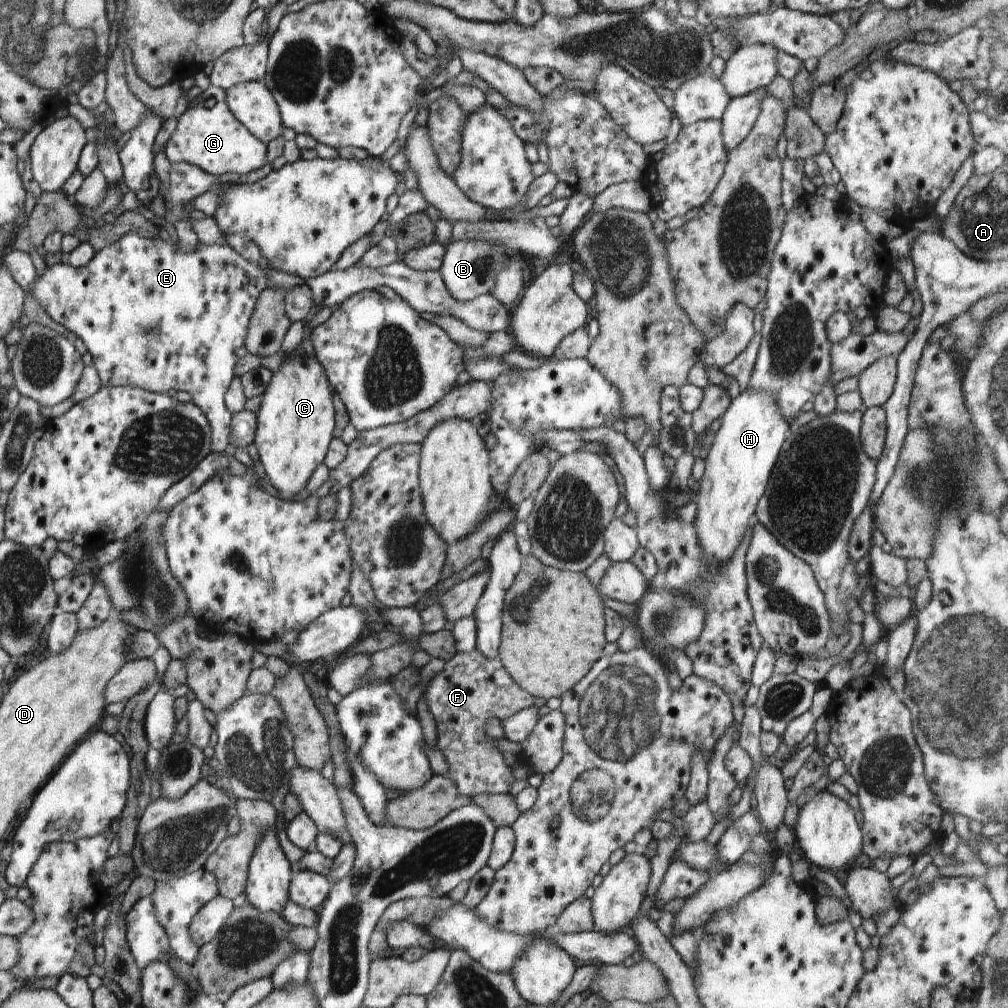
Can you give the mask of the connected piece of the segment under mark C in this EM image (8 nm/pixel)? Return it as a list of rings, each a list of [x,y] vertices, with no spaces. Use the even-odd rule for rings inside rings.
[[[301,351],[286,356],[280,370],[271,374],[257,412],[254,443],[266,478],[284,501],[302,491],[315,469],[323,463],[335,429],[336,410],[332,387],[324,368],[315,358]]]

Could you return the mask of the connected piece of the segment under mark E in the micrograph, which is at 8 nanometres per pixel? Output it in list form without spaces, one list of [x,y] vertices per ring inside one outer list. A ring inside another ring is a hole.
[[[129,233],[120,238],[116,243],[106,246],[100,250],[94,259],[86,266],[75,268],[67,263],[59,263],[47,267],[40,275],[36,276],[32,287],[27,293],[38,301],[40,307],[46,310],[46,313],[54,324],[61,325],[68,332],[76,334],[77,338],[84,341],[88,353],[92,355],[93,364],[98,372],[101,386],[106,387],[139,387],[149,392],[168,393],[169,390],[182,391],[191,397],[195,406],[204,412],[206,419],[211,427],[211,451],[216,453],[225,453],[230,449],[230,428],[232,414],[225,406],[225,393],[228,390],[231,380],[235,377],[235,365],[238,360],[236,349],[243,346],[248,324],[258,296],[265,290],[266,280],[263,268],[260,264],[251,263],[240,254],[237,254],[228,244],[224,246],[212,245],[206,246],[199,242],[199,246],[194,251],[183,252],[177,244],[163,242],[158,237],[143,238],[138,233]]]

